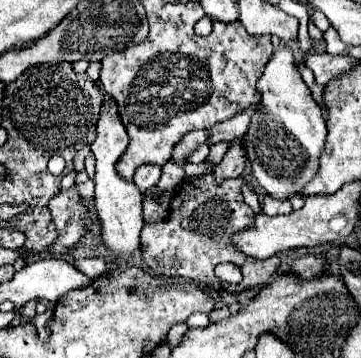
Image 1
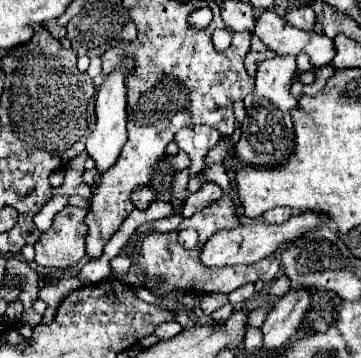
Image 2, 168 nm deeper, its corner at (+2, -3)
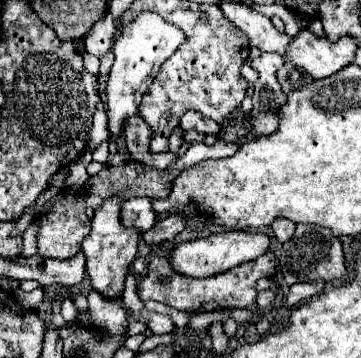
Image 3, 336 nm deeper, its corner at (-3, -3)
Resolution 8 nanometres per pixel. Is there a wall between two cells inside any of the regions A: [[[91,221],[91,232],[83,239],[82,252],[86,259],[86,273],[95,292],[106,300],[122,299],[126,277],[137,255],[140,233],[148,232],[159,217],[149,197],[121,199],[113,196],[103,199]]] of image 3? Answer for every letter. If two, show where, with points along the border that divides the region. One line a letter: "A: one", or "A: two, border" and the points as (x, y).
A: two, border (124, 199), (119, 208), (119, 220), (126, 226), (134, 227), (140, 232)

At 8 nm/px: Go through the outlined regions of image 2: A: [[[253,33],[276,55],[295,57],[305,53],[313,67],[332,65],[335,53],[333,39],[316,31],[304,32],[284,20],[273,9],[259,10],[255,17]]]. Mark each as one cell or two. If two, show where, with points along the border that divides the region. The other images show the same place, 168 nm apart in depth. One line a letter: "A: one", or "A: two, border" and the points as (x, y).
A: one

